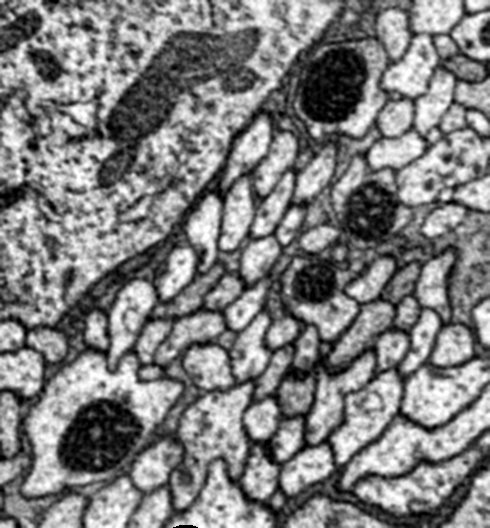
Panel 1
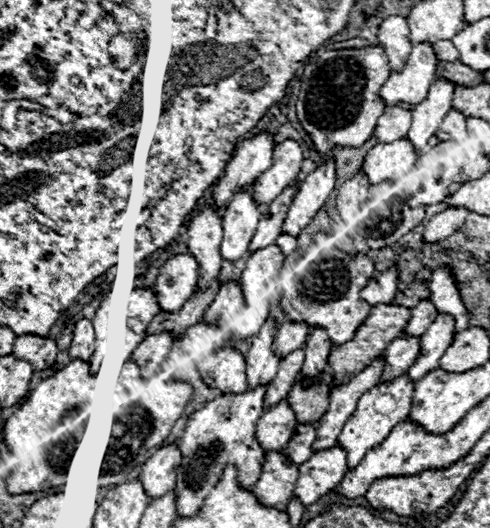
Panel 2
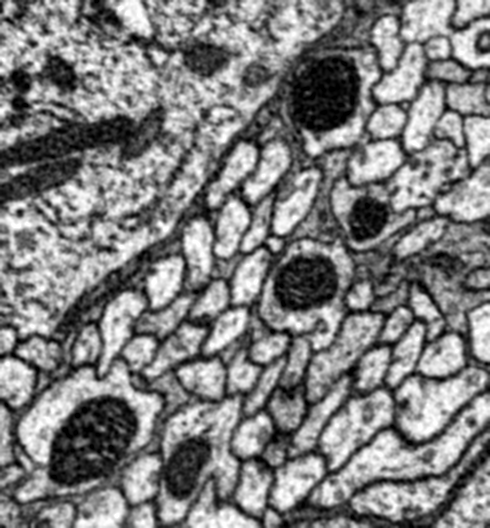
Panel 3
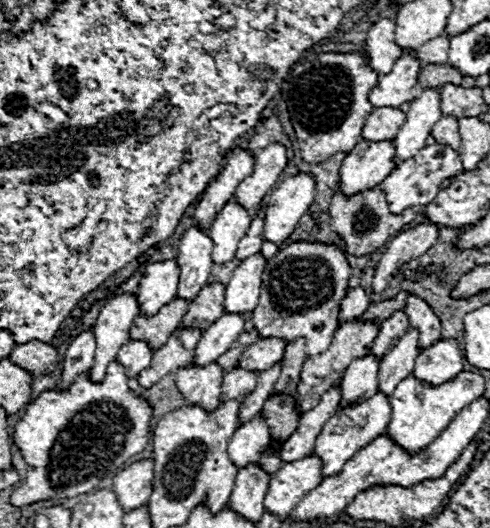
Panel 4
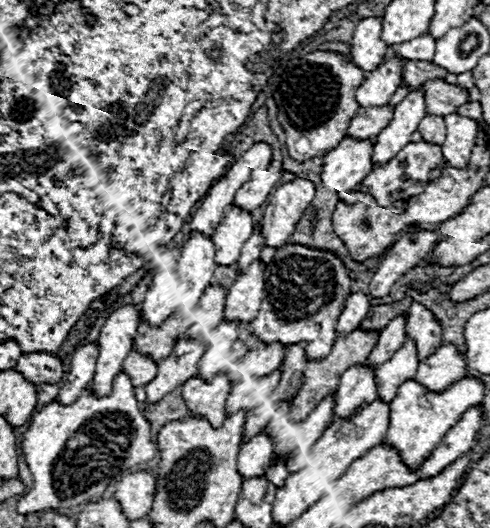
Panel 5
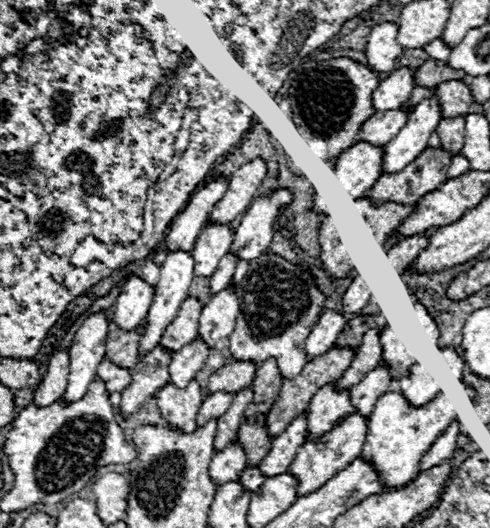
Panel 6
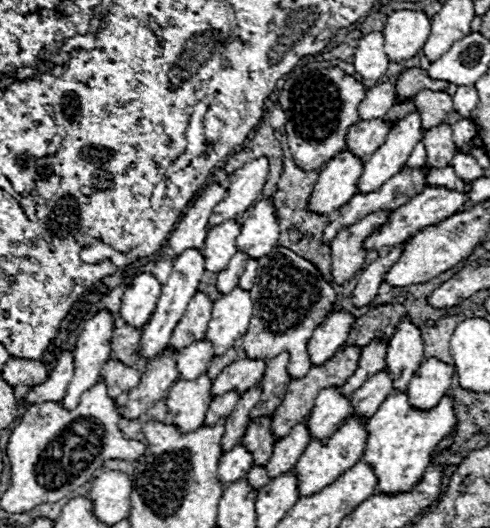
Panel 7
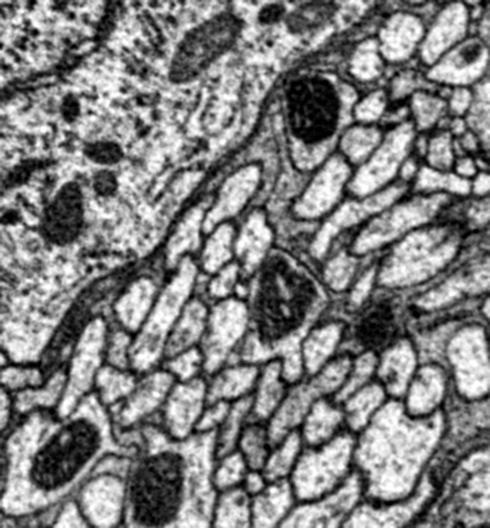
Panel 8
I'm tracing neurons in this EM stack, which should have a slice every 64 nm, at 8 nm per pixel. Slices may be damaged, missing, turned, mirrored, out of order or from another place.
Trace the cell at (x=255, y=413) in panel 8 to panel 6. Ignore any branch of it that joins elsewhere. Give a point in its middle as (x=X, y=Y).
(x=267, y=388)

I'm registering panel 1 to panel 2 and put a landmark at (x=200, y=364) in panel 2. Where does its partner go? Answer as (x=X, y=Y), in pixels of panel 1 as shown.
(x=182, y=367)

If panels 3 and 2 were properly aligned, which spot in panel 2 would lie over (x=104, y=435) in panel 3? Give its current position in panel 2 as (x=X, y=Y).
(x=119, y=433)

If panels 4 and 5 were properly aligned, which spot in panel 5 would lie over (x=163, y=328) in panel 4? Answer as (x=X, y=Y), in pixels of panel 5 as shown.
(x=173, y=334)

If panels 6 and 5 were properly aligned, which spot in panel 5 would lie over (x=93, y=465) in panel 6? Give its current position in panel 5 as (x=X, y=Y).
(x=110, y=467)

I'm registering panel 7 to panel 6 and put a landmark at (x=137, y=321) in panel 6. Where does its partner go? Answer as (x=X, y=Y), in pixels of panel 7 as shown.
(x=150, y=313)

